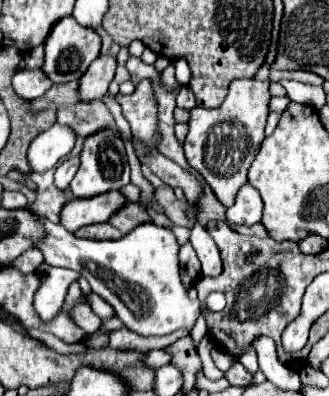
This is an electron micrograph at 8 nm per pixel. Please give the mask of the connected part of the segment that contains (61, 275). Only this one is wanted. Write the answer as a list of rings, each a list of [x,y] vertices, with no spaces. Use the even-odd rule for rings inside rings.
[[[46,262],[38,266],[36,274],[42,282],[34,294],[34,310],[44,322],[48,322],[60,312],[60,306],[64,304],[64,298],[68,294],[68,286],[76,282],[80,274],[68,268],[48,266]]]

